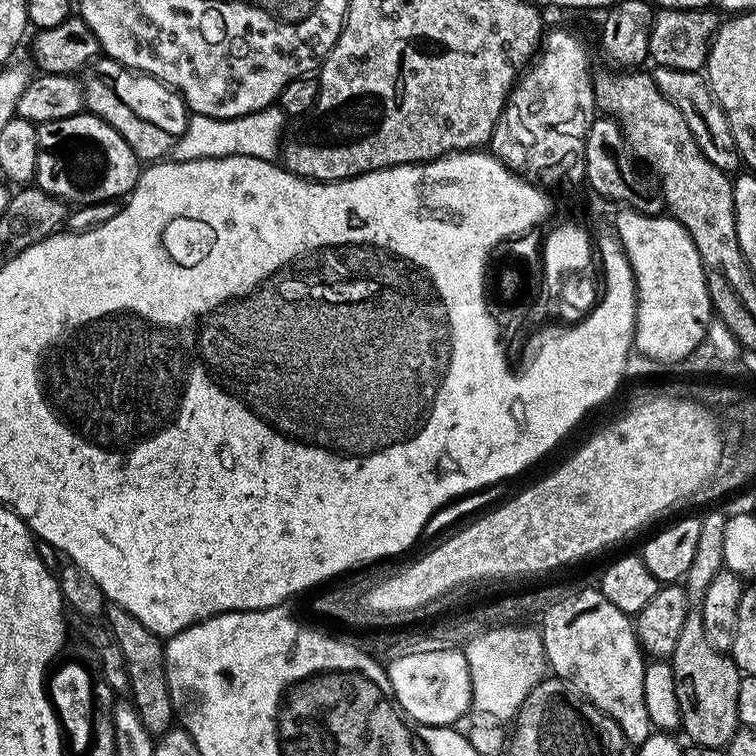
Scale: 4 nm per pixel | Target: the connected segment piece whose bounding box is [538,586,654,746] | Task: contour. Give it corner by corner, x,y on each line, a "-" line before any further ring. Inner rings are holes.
592,586
581,592
569,591
542,613
541,620
538,629
547,667
612,719
629,744
646,743
654,729
646,710
646,690
642,690
646,660
636,639
633,617
608,601
599,587

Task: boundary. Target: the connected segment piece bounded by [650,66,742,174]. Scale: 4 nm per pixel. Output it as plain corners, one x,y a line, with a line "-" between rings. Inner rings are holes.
657,66
651,69
650,75
658,90
662,90
664,97
674,102
678,110
682,110
682,118
686,118
686,126
690,126
690,134
694,134
702,154
706,154
709,162
721,168
723,172
735,173
737,171
735,168
741,167
742,164
740,153
736,151
736,143
730,134
730,122
720,103
712,96
707,79
699,71
687,72

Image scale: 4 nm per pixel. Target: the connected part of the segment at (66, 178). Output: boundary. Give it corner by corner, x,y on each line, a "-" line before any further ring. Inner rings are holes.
81,114
62,118
58,122
46,122
36,129
37,134
37,166
34,177
35,187
46,190
59,200
71,202
73,205
96,204
100,200
116,200
124,198
136,187
136,179
142,171
141,161
137,160
134,150
104,120
91,114

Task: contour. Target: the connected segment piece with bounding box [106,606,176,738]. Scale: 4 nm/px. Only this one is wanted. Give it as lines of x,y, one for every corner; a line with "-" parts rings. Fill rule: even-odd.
109,607
106,612
106,623
112,629
118,647
122,650
126,674
129,675
131,703
134,705
144,729
153,737
159,738
174,727
176,715
164,669
165,641
157,633
142,626
142,622
138,622
138,618
131,616
125,608

